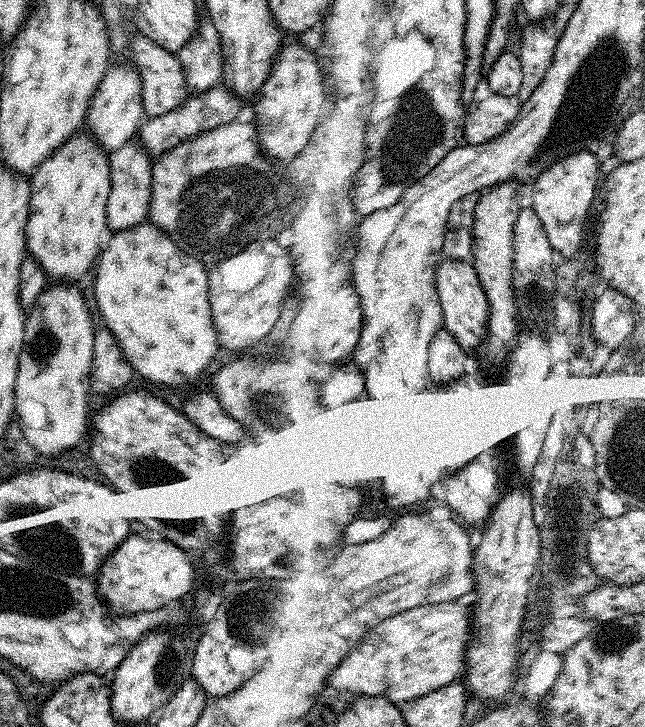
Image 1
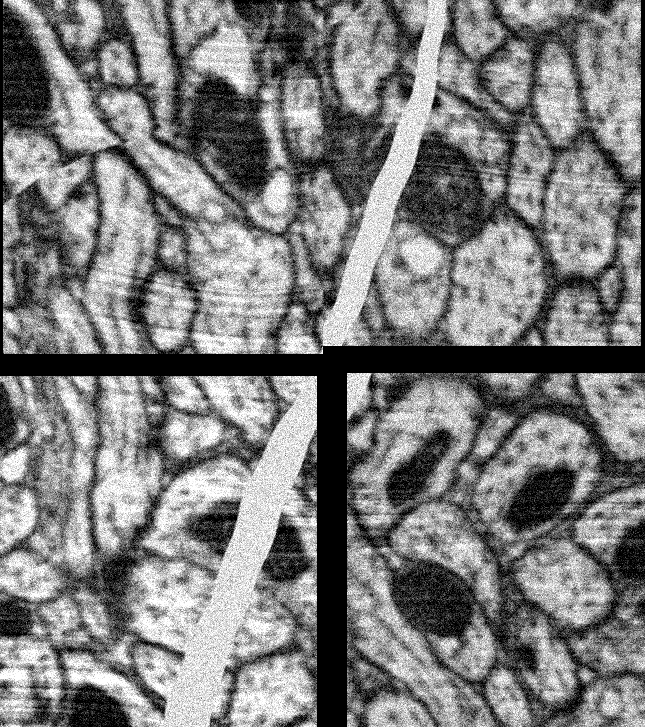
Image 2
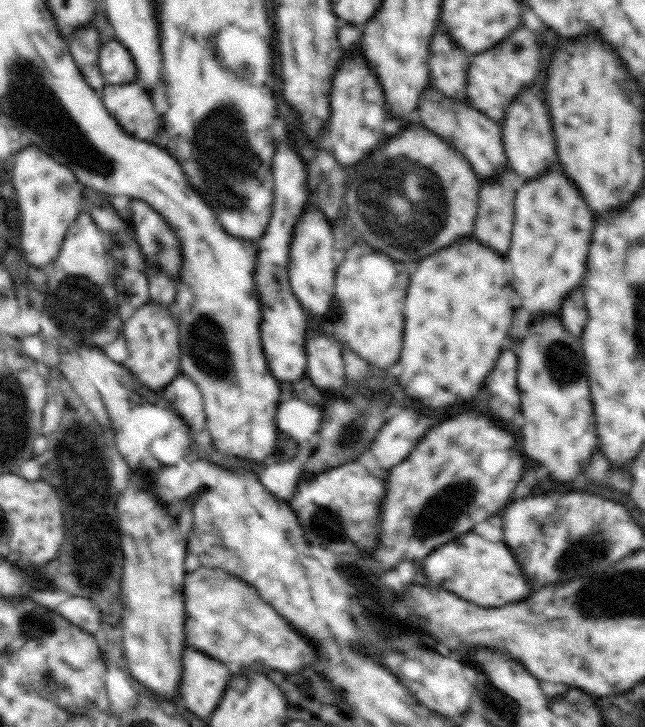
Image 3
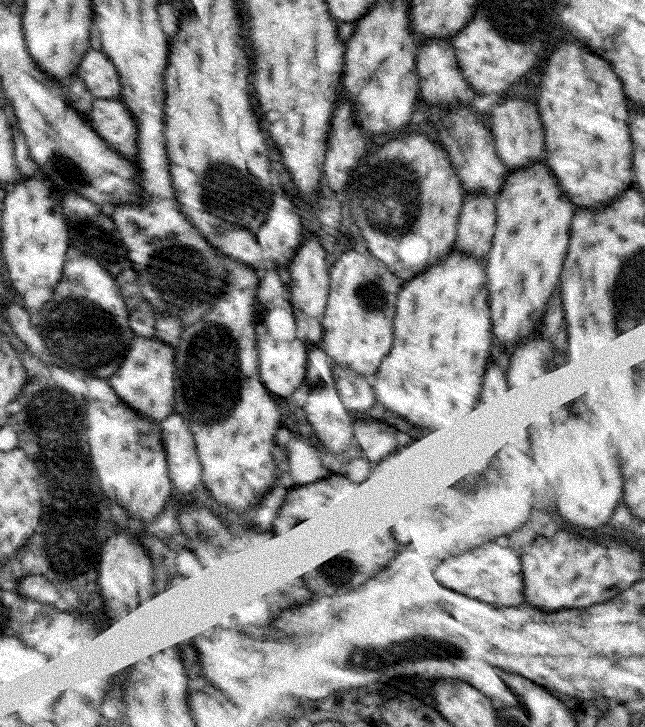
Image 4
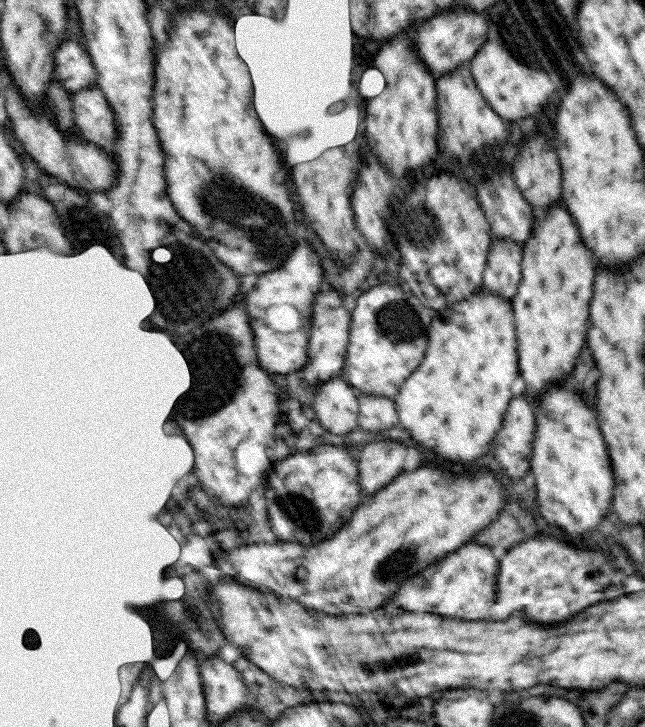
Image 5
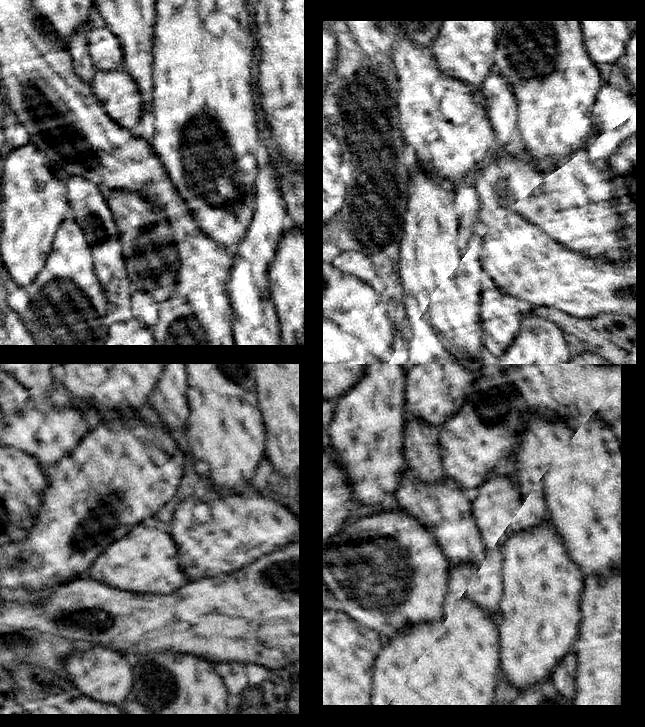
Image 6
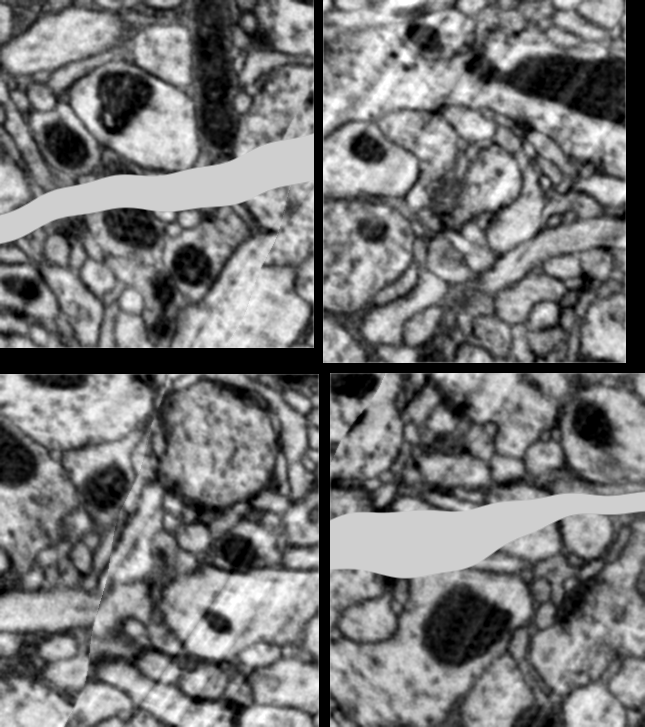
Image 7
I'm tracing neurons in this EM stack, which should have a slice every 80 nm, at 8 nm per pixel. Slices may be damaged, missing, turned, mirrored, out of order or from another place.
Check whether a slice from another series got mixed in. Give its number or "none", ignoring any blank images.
7

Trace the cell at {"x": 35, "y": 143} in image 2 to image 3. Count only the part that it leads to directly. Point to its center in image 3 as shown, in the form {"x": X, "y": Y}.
{"x": 51, "y": 197}

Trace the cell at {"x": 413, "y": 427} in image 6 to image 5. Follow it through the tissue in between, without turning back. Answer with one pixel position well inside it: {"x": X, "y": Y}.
{"x": 466, "y": 124}

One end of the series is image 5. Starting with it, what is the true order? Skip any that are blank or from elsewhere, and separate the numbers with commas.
5, 4, 6, 3, 1, 2

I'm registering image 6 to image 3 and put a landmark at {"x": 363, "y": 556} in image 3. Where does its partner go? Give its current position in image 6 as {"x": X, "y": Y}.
{"x": 38, "y": 556}

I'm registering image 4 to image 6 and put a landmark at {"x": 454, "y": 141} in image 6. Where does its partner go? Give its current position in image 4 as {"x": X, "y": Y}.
{"x": 143, "y": 462}

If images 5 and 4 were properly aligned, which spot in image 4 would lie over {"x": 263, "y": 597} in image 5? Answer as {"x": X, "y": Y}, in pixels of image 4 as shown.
{"x": 265, "y": 648}

